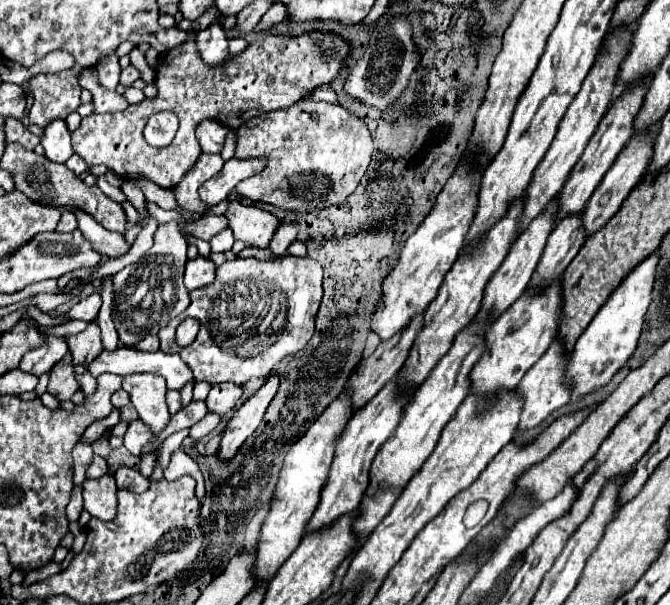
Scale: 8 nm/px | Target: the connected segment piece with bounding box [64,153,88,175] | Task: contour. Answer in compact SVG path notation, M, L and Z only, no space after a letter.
M74 153L74 155L72 155L64 165L66 165L70 171L74 171L76 175L80 175L80 173L84 173L84 171L88 169L88 163L86 163L80 155L76 155L76 153Z

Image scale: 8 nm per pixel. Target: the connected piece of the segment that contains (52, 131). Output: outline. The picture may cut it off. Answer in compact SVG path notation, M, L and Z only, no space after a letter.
M52 119L44 127L44 135L40 137L40 143L46 151L46 157L56 163L64 163L74 153L70 145L70 131L64 119Z

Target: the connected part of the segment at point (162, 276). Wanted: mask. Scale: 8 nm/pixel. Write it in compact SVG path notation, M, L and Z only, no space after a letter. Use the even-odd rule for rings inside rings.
M166 223L160 225L156 235L154 235L154 245L150 251L136 263L126 265L122 271L118 271L112 277L114 283L114 299L112 299L112 321L116 323L118 337L122 345L134 345L142 341L148 333L148 323L158 323L158 329L162 329L172 317L180 315L190 299L188 299L188 289L182 283L184 275L184 265L186 265L186 239L178 233L176 223ZM140 285L148 287L148 297L144 297L140 303L134 305L132 297L140 289Z

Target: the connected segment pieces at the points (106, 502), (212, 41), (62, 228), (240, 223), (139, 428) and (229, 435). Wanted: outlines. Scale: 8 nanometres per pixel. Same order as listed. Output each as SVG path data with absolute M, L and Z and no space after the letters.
M110 475L84 481L84 509L102 521L110 521L116 515L116 481Z
M220 13L210 27L200 31L196 39L200 41L200 55L204 55L204 61L212 63L212 67L228 57L228 39L226 39L226 29L222 25L224 19L226 15Z
M64 211L60 221L58 221L56 231L58 233L68 233L68 231L74 231L74 229L76 229L76 217L74 217L74 213L72 211Z
M236 191L230 193L228 197L230 207L226 211L230 229L234 231L234 239L250 243L250 247L266 249L270 245L272 235L278 231L280 221L264 209L256 209L252 205L240 205L238 201L234 201L236 195L238 195Z
M140 419L128 421L128 429L126 429L126 435L124 435L124 445L130 453L140 457L142 449L148 445L150 437L152 437L152 433L148 431L148 427Z
M276 373L270 375L264 381L264 385L250 399L246 399L244 405L234 413L234 417L230 419L230 423L224 431L224 437L220 441L218 455L222 459L234 457L236 451L242 447L242 443L256 431L270 401L274 399L274 395L278 391L278 383L280 383L280 377Z

